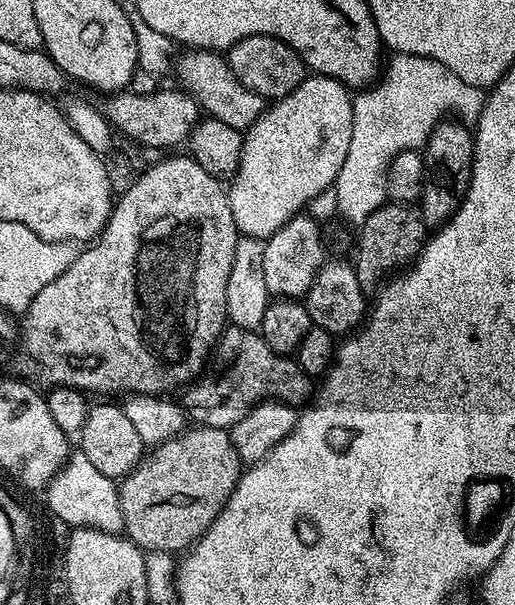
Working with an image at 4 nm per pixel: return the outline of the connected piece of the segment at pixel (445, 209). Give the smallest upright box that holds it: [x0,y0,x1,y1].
[422,118,473,230]

